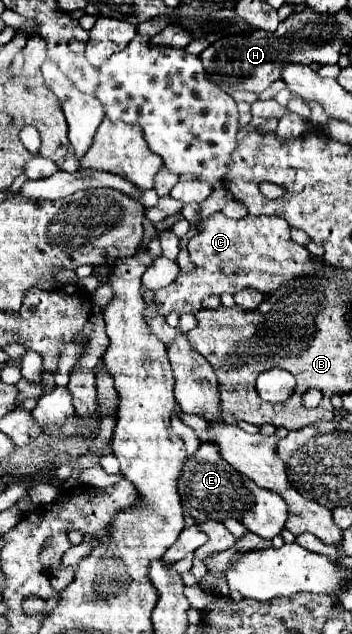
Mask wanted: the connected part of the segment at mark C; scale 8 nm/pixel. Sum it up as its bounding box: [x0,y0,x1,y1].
[153,212,315,316]

